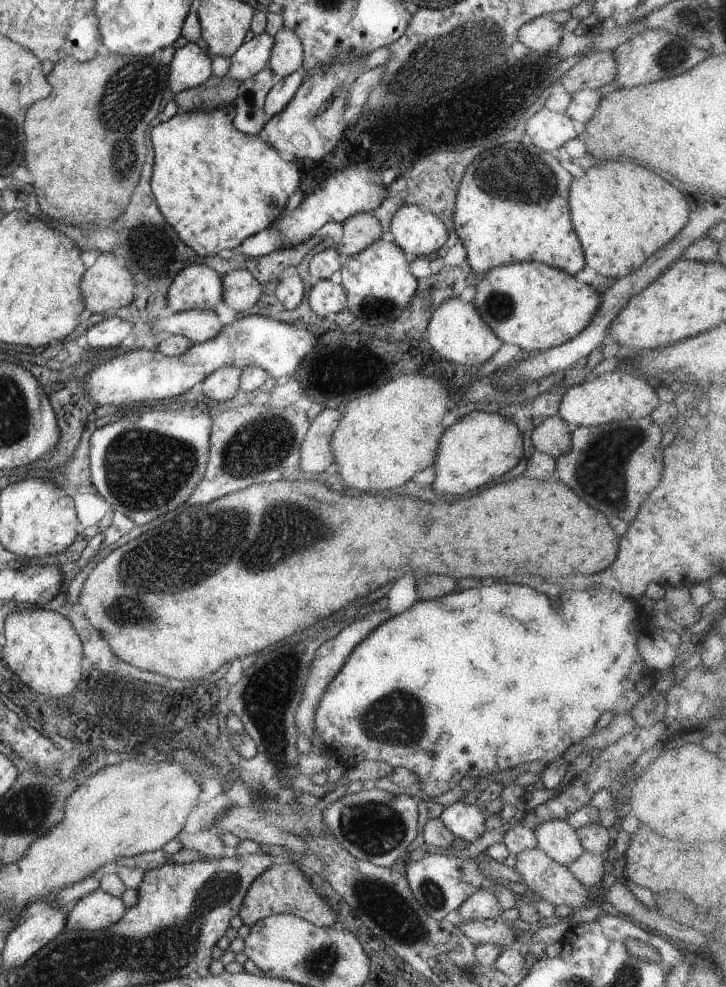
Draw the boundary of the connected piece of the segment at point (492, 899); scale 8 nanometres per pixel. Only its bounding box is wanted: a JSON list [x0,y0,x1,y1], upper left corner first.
[458,888,504,921]

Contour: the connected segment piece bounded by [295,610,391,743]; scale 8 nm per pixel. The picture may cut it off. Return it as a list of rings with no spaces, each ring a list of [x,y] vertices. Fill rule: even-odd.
[[[388,610],[380,611],[377,614],[370,612],[368,616],[360,618],[359,621],[350,623],[342,632],[339,632],[334,638],[323,642],[316,649],[315,657],[312,659],[310,665],[310,672],[308,672],[308,682],[306,682],[306,686],[304,686],[304,694],[302,694],[302,700],[300,700],[298,710],[296,710],[295,714],[295,725],[299,734],[304,734],[309,740],[317,743],[315,716],[321,696],[324,694],[324,691],[329,688],[329,684],[332,682],[334,676],[336,676],[338,671],[344,666],[351,650],[354,650],[378,625],[386,622],[388,618],[391,618],[390,614],[386,613],[387,611]]]

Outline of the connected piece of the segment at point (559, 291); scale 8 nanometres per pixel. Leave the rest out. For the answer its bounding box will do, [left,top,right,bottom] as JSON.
[472,261,603,352]

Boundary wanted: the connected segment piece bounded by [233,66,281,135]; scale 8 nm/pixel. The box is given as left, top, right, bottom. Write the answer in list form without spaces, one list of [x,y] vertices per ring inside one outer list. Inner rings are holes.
[[[267,66],[239,84],[234,102],[233,125],[240,132],[258,135],[262,130],[265,122],[269,119],[264,112],[266,95],[280,79]]]

